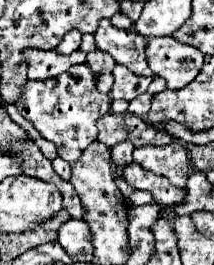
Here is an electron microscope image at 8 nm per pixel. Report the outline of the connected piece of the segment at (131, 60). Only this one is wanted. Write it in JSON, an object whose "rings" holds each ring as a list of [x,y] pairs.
{"rings":[[[102,20],[96,30],[96,46],[108,52],[118,64],[130,68],[138,76],[154,76],[146,62],[148,40],[136,30],[118,30],[110,20]]]}

